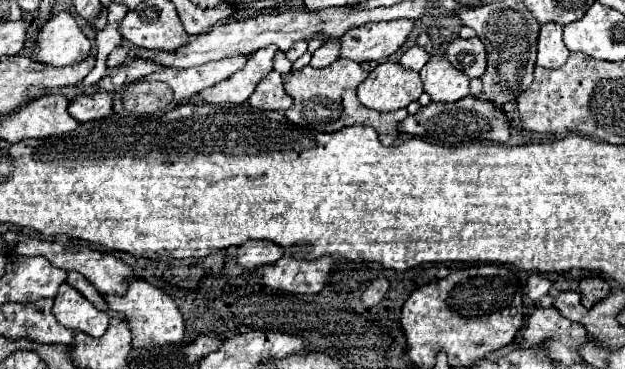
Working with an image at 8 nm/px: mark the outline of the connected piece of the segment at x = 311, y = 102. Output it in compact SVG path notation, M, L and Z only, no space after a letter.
M343 59L335 61L333 65L329 65L325 69L313 69L307 65L299 71L291 71L283 83L287 89L287 95L293 97L293 105L285 111L285 117L291 123L311 129L311 131L339 131L349 125L369 125L379 133L379 141L383 145L393 145L393 141L399 135L397 125L409 113L407 113L407 109L381 113L381 111L361 105L355 95L355 89L359 85L359 79L365 79L367 75L369 73L365 69L361 69L359 63L343 61Z

